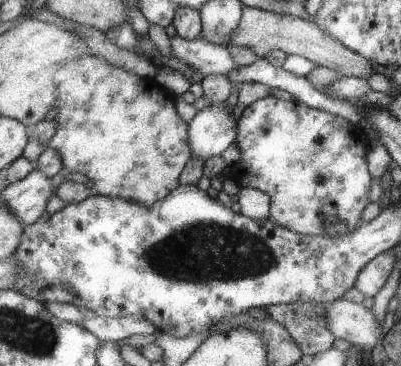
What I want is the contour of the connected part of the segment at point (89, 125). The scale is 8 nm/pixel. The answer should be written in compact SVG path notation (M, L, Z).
M87 56L83 58L83 66L85 66L85 78L89 78L89 82L85 82L81 78L81 82L69 82L69 84L61 84L61 100L57 101L57 106L61 108L61 116L59 116L60 127L58 133L47 142L47 147L61 151L64 156L64 163L71 172L80 172L86 175L95 183L93 192L95 195L107 195L110 197L121 197L128 201L129 199L143 203L148 207L152 207L160 200L167 199L172 192L182 185L181 177L185 167L194 157L193 145L190 139L190 122L180 113L177 106L177 95L172 93L168 88L159 84L158 79L146 79L137 73L129 72L127 69L112 65L106 58L97 58L97 56Z

